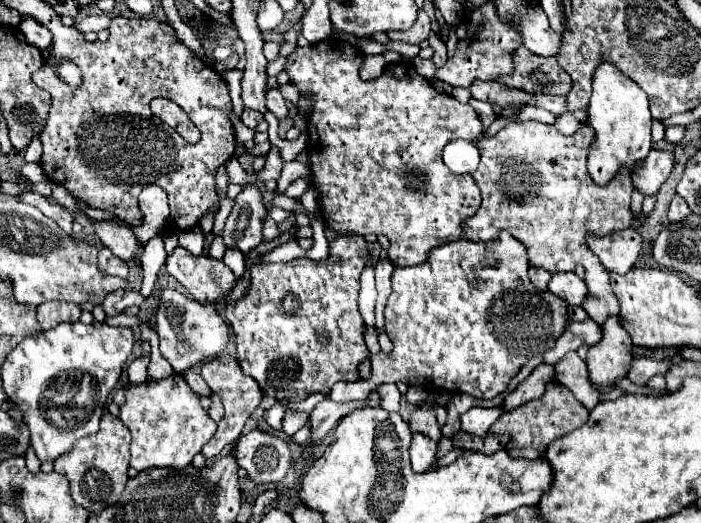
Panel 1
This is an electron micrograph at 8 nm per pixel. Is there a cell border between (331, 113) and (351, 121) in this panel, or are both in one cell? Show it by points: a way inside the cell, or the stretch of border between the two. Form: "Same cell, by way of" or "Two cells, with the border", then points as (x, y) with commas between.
Same cell, by way of (341, 115)

